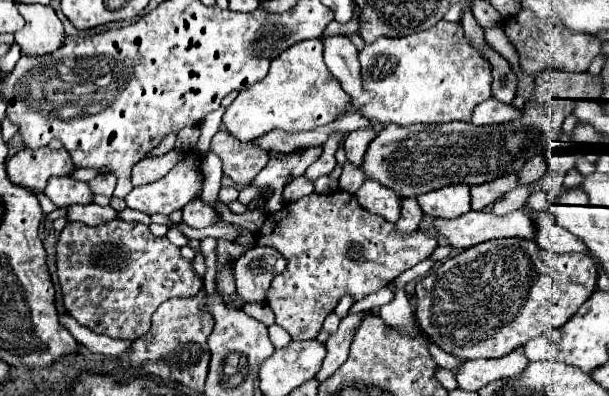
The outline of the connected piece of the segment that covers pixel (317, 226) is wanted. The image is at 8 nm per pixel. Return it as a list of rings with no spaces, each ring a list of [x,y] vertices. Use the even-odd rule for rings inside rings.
[[[342,190],[332,194],[310,194],[294,204],[286,204],[280,212],[268,214],[266,224],[258,234],[258,246],[276,248],[288,262],[286,272],[278,274],[266,292],[266,304],[274,310],[276,324],[280,324],[292,340],[316,340],[324,318],[336,308],[338,300],[346,292],[350,292],[354,300],[362,300],[364,296],[378,292],[404,270],[426,260],[436,250],[438,236],[422,230],[400,234],[394,224],[382,220],[382,216],[366,212],[356,202],[354,194]]]

